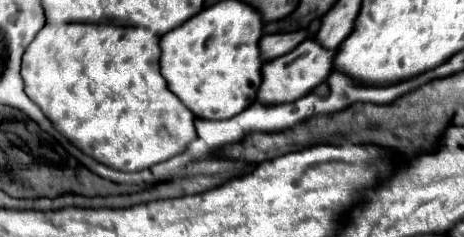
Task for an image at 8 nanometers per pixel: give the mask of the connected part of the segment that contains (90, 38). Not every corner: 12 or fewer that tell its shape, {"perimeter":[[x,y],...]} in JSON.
{"perimeter":[[45,25],[25,93],[85,155],[143,171],[193,113],[159,35]]}

